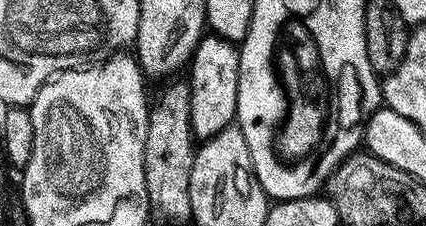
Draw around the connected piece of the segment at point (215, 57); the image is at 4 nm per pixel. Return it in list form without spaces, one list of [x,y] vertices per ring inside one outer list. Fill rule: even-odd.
[[[206,35],[195,51],[187,69],[191,91],[191,127],[198,142],[209,141],[219,131],[231,127],[239,111],[239,75],[241,74],[241,50],[236,44],[216,35]]]

